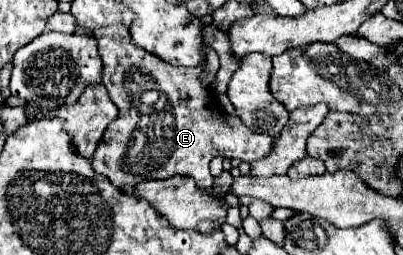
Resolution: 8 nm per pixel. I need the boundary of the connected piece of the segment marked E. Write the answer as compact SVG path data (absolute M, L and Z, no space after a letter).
M123 24L105 26L95 32L95 38L103 60L103 84L119 108L119 116L107 126L91 158L91 166L109 178L113 186L135 186L143 180L161 180L179 174L193 176L203 192L221 198L213 190L215 178L209 174L211 158L227 156L251 164L271 152L273 136L257 134L239 118L223 110L221 116L215 110L219 102L213 90L201 80L205 64L195 68L173 66L133 44Z

